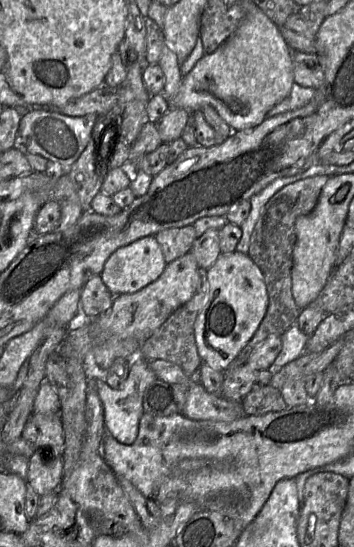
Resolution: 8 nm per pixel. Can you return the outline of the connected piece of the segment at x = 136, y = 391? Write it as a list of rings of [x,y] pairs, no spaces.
[[[141,355],[134,358],[125,358],[129,361],[129,373],[124,384],[119,389],[112,389],[107,385],[104,376],[93,376],[92,385],[98,393],[103,405],[104,423],[106,431],[119,443],[131,445],[135,442],[139,420],[144,414],[143,394],[147,387],[153,383],[157,377],[149,367],[149,361]]]

